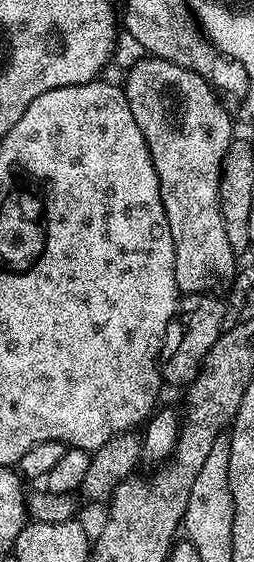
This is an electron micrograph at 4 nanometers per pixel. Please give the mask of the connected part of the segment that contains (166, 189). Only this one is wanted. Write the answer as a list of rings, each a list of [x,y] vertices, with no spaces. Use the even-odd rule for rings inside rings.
[[[151,54],[143,58],[145,60],[138,61],[129,70],[128,77],[122,80],[122,87],[126,94],[126,102],[130,102],[130,110],[134,113],[134,122],[138,122],[142,138],[146,138],[146,146],[150,150],[150,158],[158,174],[162,206],[166,210],[170,234],[174,238],[176,287],[184,294],[190,292],[220,294],[229,287],[238,269],[237,257],[229,240],[226,239],[226,226],[222,226],[218,198],[222,158],[234,139],[232,120],[228,117],[227,110],[220,105],[222,100],[216,89],[207,84],[199,74]]]

